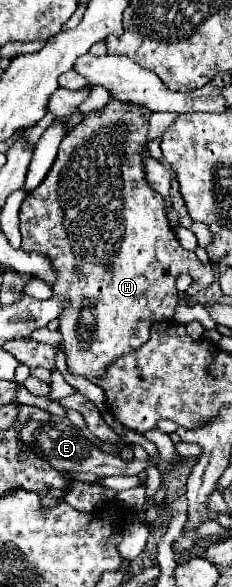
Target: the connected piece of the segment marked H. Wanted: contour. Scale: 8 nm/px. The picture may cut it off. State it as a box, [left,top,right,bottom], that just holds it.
[20,99,214,377]

